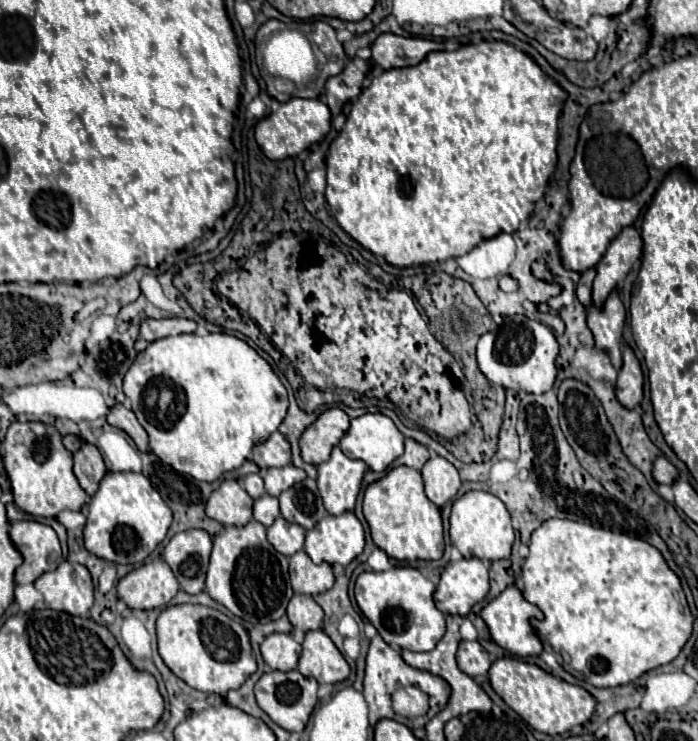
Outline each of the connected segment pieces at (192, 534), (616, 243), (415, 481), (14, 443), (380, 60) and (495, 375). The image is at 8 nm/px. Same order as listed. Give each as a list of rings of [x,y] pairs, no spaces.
[[[204,530],[180,532],[164,548],[164,560],[172,568],[180,588],[188,594],[200,594],[206,582],[206,564],[212,540]]]
[[[626,226],[608,246],[606,254],[598,262],[596,280],[594,280],[594,302],[600,306],[606,296],[626,278],[632,264],[642,256],[642,238],[634,226]]]
[[[398,466],[392,472],[388,472],[382,480],[368,486],[366,492],[364,492],[364,504],[362,506],[364,506],[364,518],[366,518],[366,522],[370,526],[370,532],[372,532],[372,540],[390,558],[406,560],[406,562],[414,562],[414,560],[428,560],[430,562],[430,560],[440,560],[442,558],[444,526],[442,526],[440,510],[438,510],[436,504],[430,504],[430,500],[426,500],[426,494],[424,494],[424,488],[422,488],[422,476],[414,468]]]
[[[14,422],[4,440],[2,462],[12,484],[14,504],[32,516],[54,518],[62,510],[80,510],[88,502],[88,494],[72,472],[72,454],[62,446],[58,430],[48,424]]]
[[[380,34],[372,44],[372,64],[382,70],[414,66],[434,50],[444,50],[444,44],[418,36],[404,38],[396,34]]]
[[[526,318],[526,326],[498,326],[494,332],[486,332],[478,340],[478,366],[484,376],[508,390],[524,390],[532,394],[544,394],[554,386],[558,368],[558,342],[552,330],[536,320]]]

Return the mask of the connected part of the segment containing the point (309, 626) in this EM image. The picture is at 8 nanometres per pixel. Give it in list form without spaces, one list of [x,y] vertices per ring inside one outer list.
[[[296,594],[288,604],[288,620],[294,630],[310,632],[310,630],[322,630],[324,610],[312,600],[312,596]]]

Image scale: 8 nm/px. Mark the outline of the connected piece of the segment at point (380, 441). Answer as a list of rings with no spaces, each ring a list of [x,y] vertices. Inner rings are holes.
[[[364,414],[350,420],[350,432],[342,438],[340,450],[362,460],[374,472],[384,472],[404,454],[404,436],[384,414]]]

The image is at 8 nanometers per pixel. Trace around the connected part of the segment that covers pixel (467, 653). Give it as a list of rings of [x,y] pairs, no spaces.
[[[460,642],[458,654],[456,654],[458,666],[468,676],[486,676],[490,670],[490,658],[488,652],[478,642]]]

